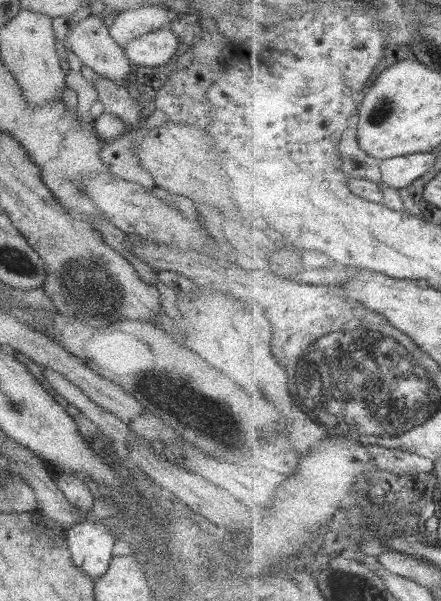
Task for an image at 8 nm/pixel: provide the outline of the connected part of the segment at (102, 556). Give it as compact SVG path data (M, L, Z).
M86 519L72 524L66 533L72 563L78 565L84 575L98 578L105 575L113 558L112 548L116 539L103 522Z

